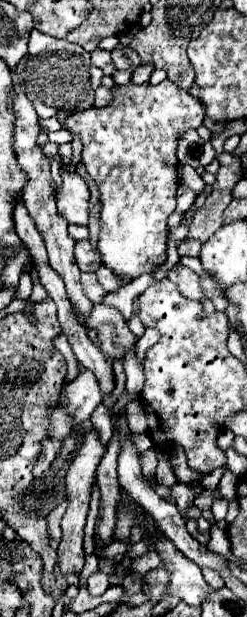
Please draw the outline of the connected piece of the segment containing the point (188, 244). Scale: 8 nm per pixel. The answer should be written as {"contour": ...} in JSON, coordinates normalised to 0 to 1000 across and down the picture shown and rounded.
{"contour":[[[745,389],[721,395],[721,412],[729,415],[802,415],[810,412],[810,392],[802,389]]]}

